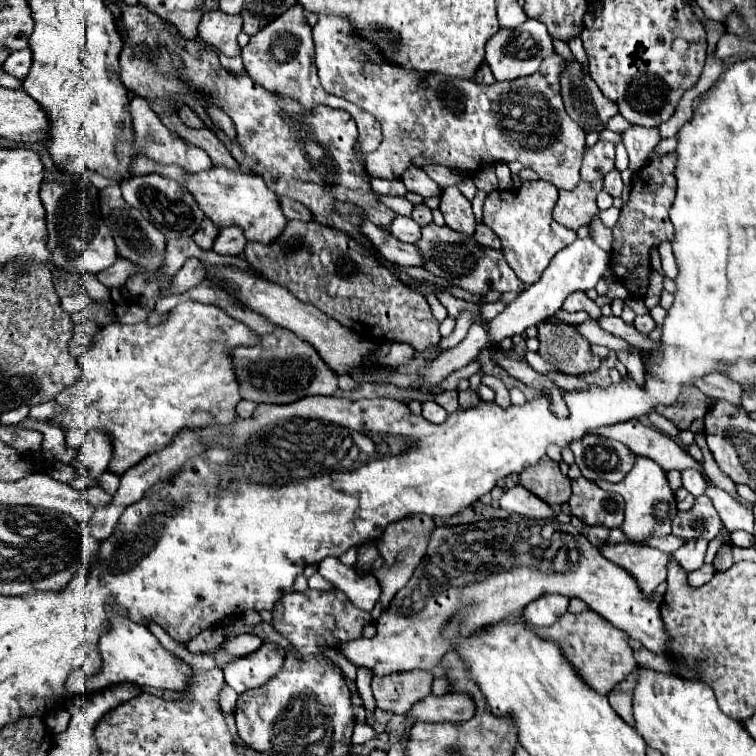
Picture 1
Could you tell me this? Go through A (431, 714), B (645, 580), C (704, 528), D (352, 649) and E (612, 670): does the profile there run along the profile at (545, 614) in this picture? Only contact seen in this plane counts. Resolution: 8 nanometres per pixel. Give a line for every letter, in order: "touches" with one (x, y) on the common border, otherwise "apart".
A: apart
B: apart
C: apart
D: touches (545, 594)
E: touches (552, 623)

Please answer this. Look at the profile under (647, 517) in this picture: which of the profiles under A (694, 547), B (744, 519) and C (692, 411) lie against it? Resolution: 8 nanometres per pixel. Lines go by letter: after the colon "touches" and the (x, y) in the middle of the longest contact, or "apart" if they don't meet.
A: apart
B: apart
C: apart

